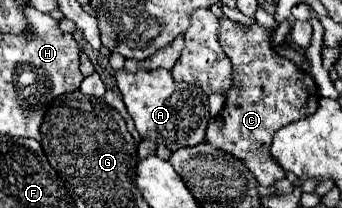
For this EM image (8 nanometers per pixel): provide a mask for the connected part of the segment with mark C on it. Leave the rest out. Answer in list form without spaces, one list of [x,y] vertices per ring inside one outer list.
[[[227,16],[219,18],[219,42],[223,46],[223,52],[233,62],[233,86],[225,92],[223,108],[207,126],[207,142],[213,144],[215,148],[221,148],[227,154],[235,154],[235,158],[239,158],[263,186],[271,186],[273,182],[285,178],[283,168],[277,166],[277,162],[271,158],[271,152],[269,152],[273,134],[279,128],[283,128],[287,122],[291,124],[295,120],[311,116],[315,112],[315,108],[319,106],[319,90],[317,90],[313,76],[303,72],[293,62],[279,58],[267,44],[269,36],[271,36],[271,32],[259,24],[253,24],[247,28],[247,26],[241,26],[233,20],[229,20]]]

